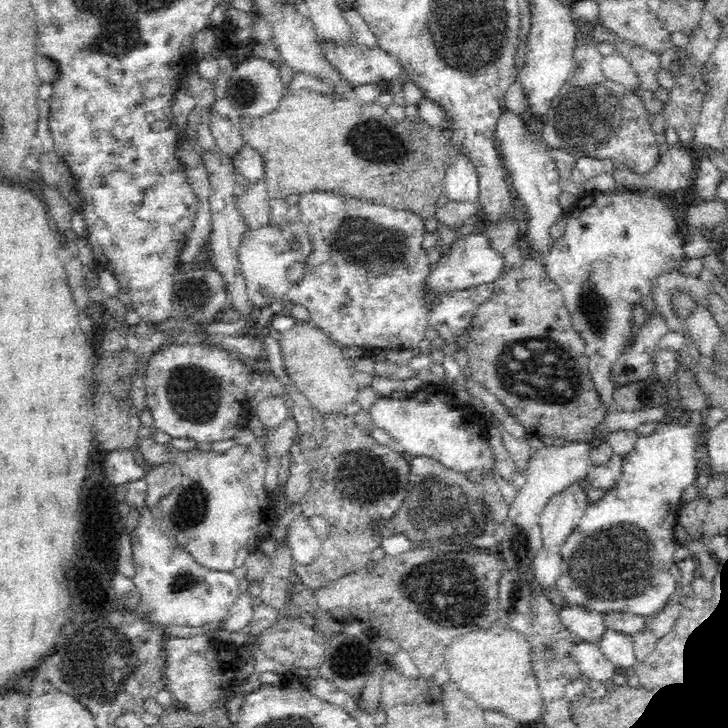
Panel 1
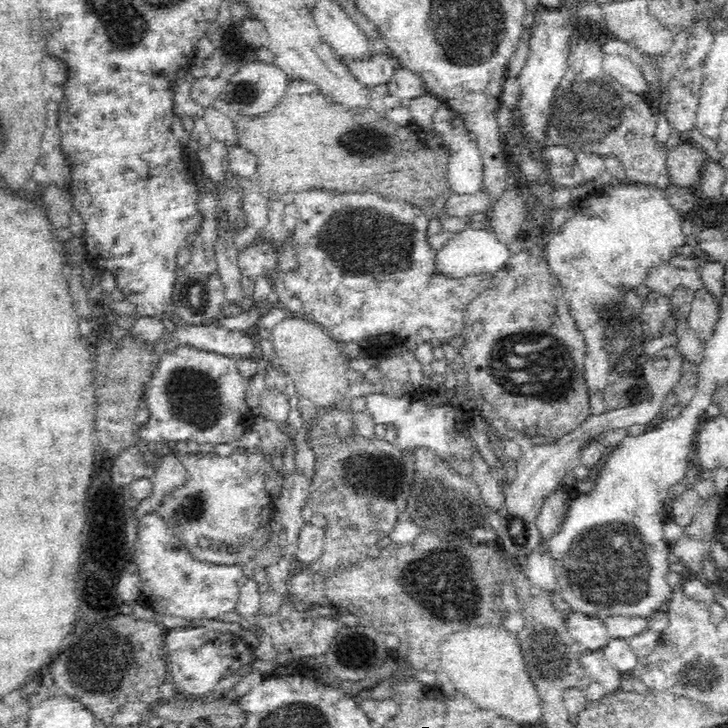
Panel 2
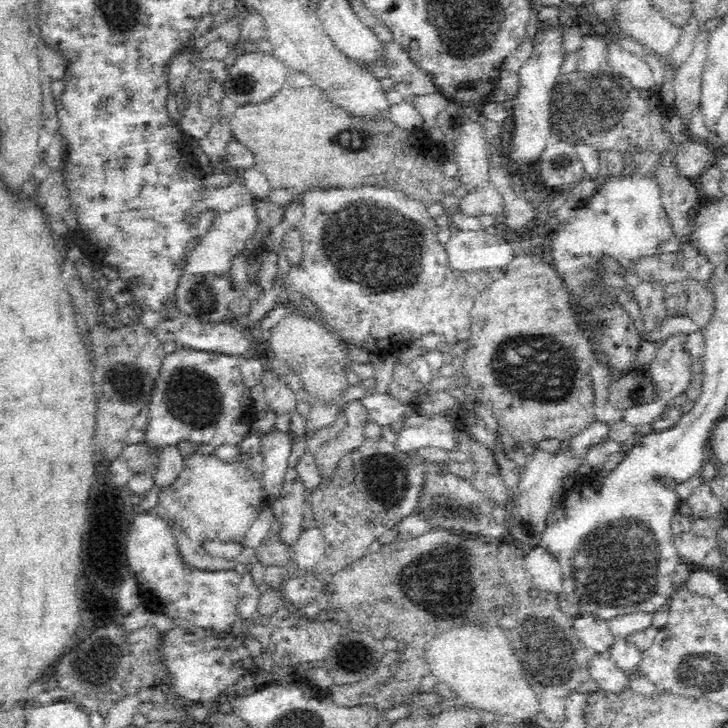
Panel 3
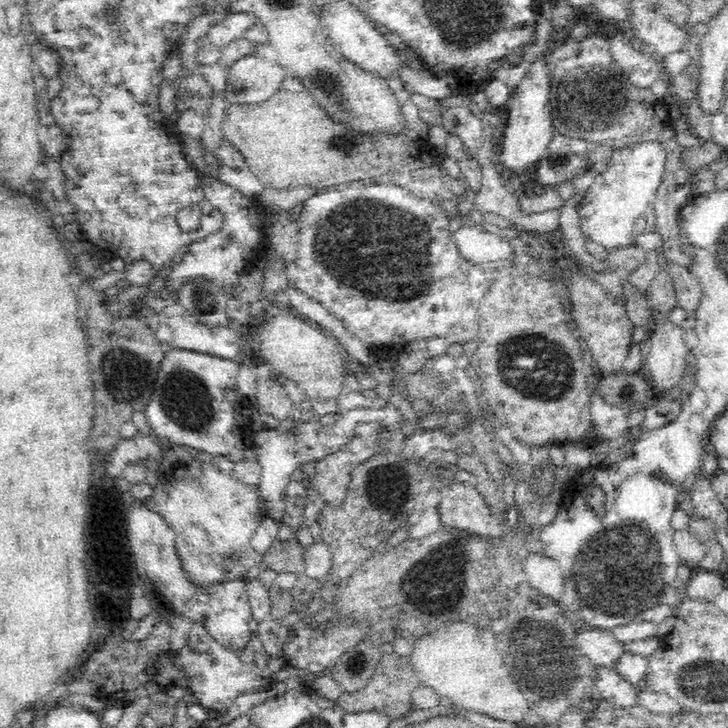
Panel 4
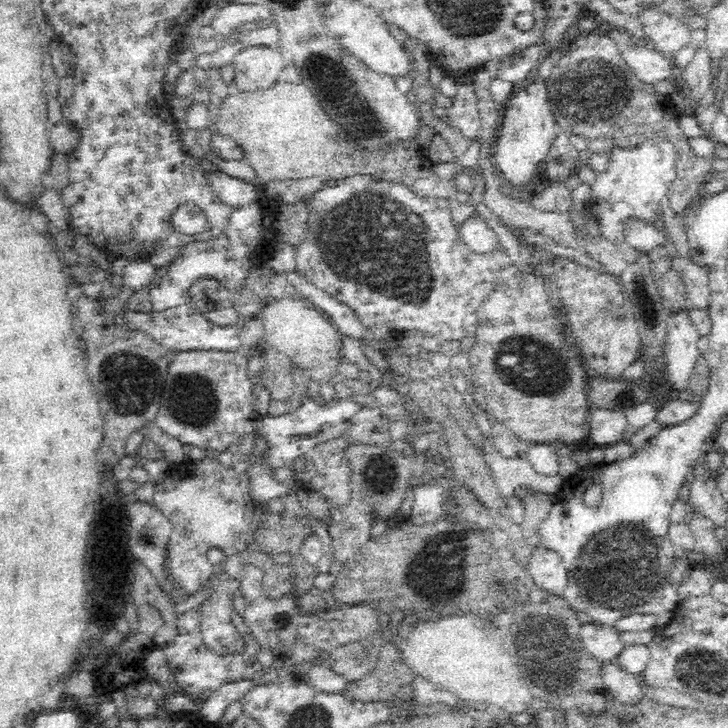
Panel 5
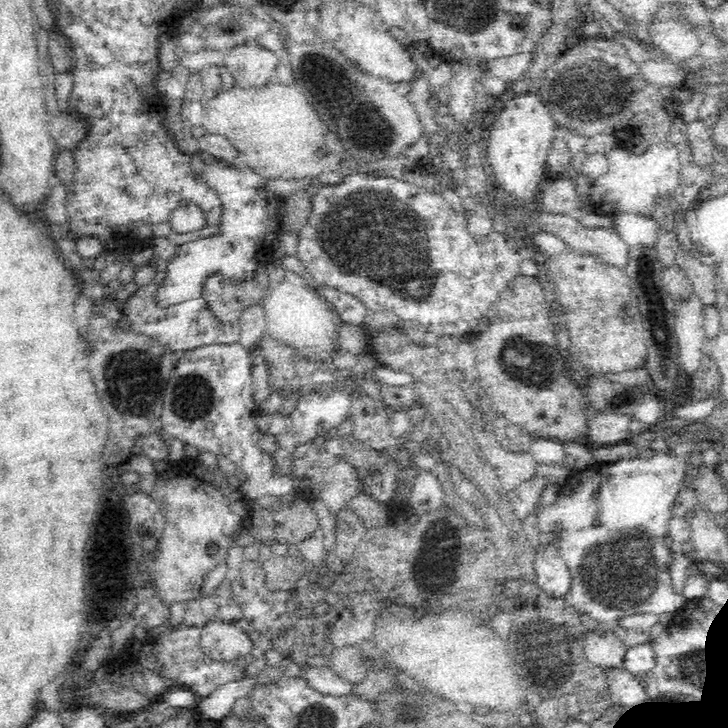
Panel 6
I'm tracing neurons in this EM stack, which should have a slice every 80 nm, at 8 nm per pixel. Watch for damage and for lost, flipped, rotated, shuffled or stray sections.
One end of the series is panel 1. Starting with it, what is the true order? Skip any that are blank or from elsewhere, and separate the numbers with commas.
1, 2, 3, 4, 5, 6

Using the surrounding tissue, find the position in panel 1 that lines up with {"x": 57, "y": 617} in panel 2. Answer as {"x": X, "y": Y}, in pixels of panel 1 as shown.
{"x": 55, "y": 617}

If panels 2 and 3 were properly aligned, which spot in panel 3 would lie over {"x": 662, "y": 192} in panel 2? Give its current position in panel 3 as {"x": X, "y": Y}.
{"x": 659, "y": 191}

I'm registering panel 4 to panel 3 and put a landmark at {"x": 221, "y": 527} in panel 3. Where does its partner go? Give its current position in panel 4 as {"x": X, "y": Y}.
{"x": 225, "y": 536}

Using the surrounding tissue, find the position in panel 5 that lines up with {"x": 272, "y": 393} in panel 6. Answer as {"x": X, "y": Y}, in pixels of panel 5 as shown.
{"x": 275, "y": 397}

